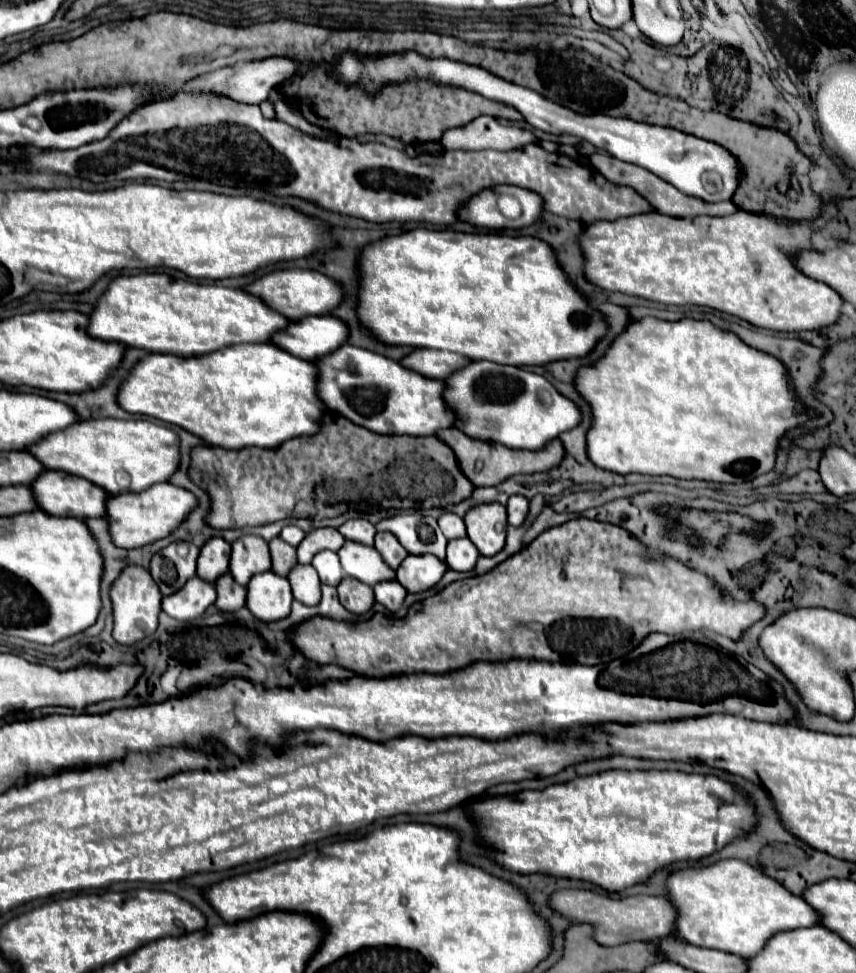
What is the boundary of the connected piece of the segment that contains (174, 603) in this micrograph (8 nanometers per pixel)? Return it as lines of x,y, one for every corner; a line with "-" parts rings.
199,577
189,579
183,591
163,597
163,611
177,621
193,621
205,613
217,599
217,591
211,583
203,583

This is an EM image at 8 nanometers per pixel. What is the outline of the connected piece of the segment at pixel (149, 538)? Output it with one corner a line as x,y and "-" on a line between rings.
159,483
147,491
141,491
139,495
113,495
107,503
107,521
113,543
123,549
137,549
169,537
181,525
181,521
195,511
197,505
199,501
191,491
171,483

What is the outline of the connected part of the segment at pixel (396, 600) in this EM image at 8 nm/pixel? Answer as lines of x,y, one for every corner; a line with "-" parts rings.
391,579
391,581
383,581
379,585
373,587
375,589
375,599
385,605
391,613
397,613
403,605
403,599
407,595
407,591
403,589
403,585
397,583
397,579

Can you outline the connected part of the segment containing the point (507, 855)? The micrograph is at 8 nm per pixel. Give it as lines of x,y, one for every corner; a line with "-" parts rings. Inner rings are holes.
609,769
603,773
587,775
587,777
577,777
567,783
555,783
545,787
543,791
521,791
515,795
503,795
503,797
479,797
473,803
467,805
469,815
475,819
479,825
479,835
487,845
495,849
495,861
503,865
505,869
517,871
517,873
549,873
557,877
569,877
569,879
583,879
589,883
595,883
607,891
623,891
625,887
645,883
653,873
659,869
675,863
675,861
699,861
707,855
713,855
721,851
725,845
733,843
735,837
747,837
757,823
757,813
755,805
749,799
749,795
739,789
737,785
723,781
717,775
697,775
697,773
683,773
683,771
617,771

